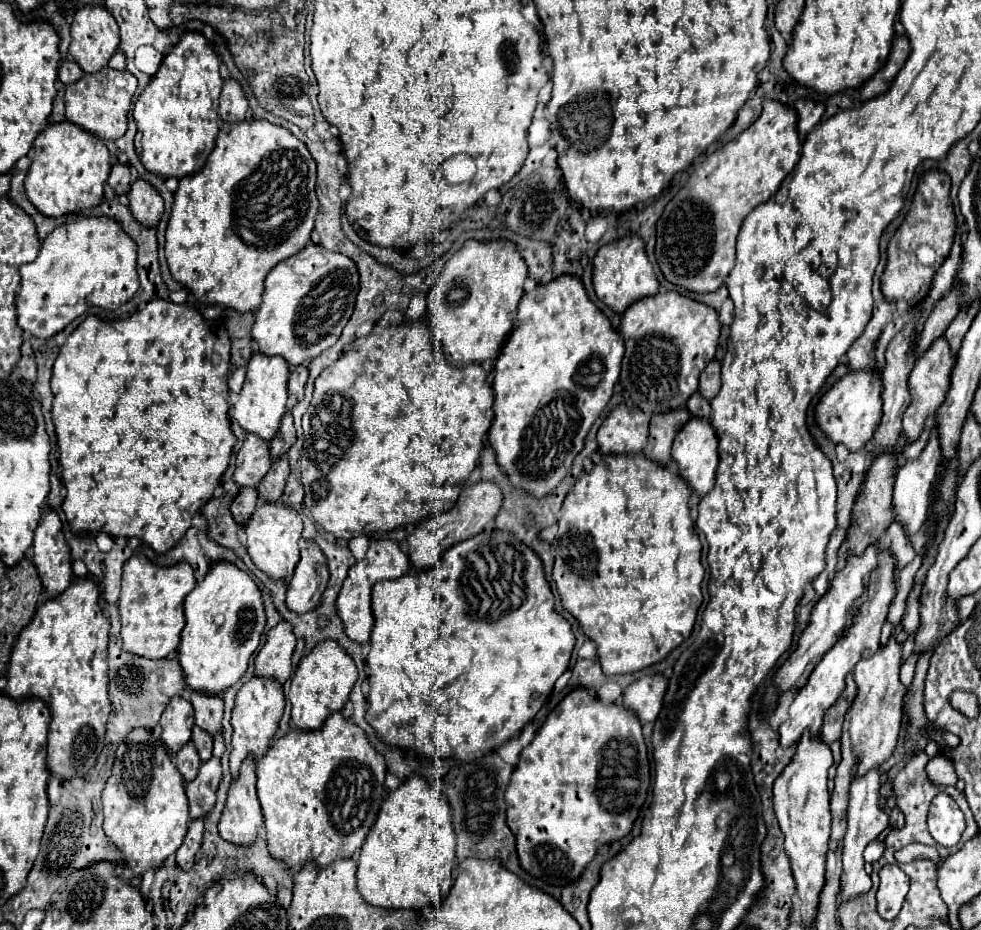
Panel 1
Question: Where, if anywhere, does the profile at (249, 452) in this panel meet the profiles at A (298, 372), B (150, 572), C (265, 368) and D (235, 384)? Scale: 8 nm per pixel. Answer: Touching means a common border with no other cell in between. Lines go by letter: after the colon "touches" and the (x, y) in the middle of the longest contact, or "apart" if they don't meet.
A: apart
B: apart
C: touches (257, 437)
D: apart

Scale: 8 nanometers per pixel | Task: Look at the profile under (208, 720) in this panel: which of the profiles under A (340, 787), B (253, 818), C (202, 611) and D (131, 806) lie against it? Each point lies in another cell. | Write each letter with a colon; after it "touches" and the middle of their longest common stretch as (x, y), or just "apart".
A: apart
B: apart
C: touches (206, 692)
D: apart

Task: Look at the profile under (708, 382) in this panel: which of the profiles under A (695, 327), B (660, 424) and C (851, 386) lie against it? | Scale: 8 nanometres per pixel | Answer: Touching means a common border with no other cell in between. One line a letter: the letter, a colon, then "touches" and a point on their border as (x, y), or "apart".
A: touches (702, 370)
B: apart
C: apart

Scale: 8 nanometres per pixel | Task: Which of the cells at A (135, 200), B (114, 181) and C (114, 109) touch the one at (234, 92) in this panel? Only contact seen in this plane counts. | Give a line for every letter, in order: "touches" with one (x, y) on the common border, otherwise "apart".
A: apart
B: apart
C: apart

